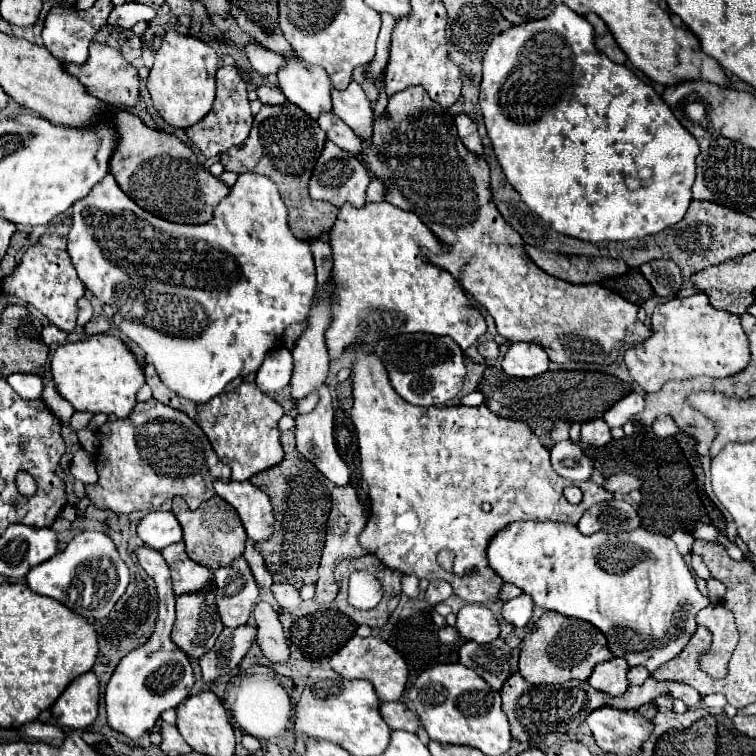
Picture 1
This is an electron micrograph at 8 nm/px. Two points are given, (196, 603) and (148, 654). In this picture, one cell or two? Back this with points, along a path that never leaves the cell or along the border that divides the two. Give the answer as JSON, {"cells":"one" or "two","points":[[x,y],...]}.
{"cells":"two","points":[[175,597],[175,622],[171,629],[171,639],[180,650],[183,650],[188,655],[191,661]]}

